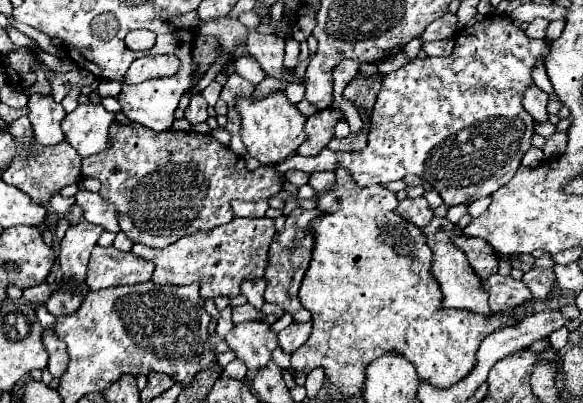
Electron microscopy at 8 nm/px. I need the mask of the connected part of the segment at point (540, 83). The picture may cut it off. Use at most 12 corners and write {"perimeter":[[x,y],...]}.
{"perimeter":[[536,65],[534,83],[550,99],[556,99],[554,87],[542,67]]}

